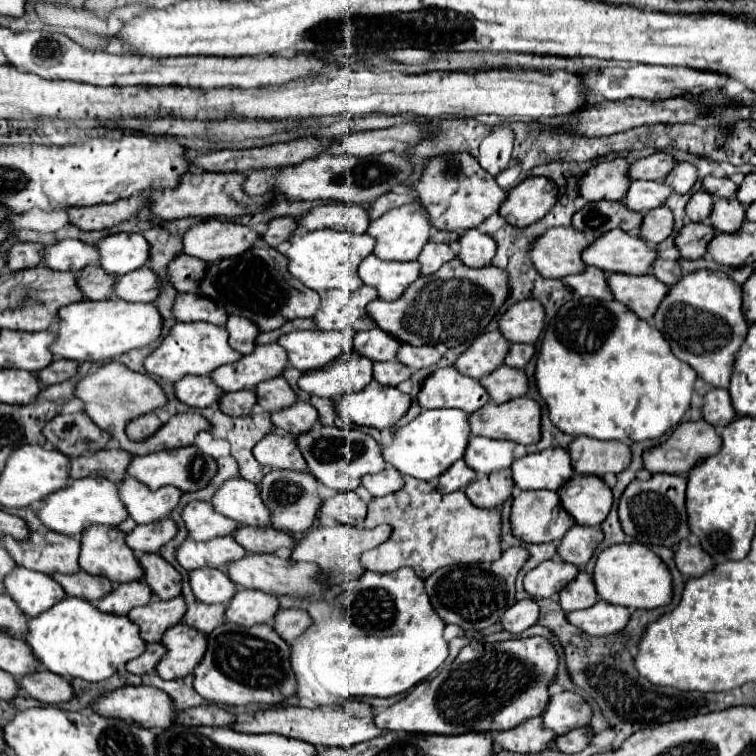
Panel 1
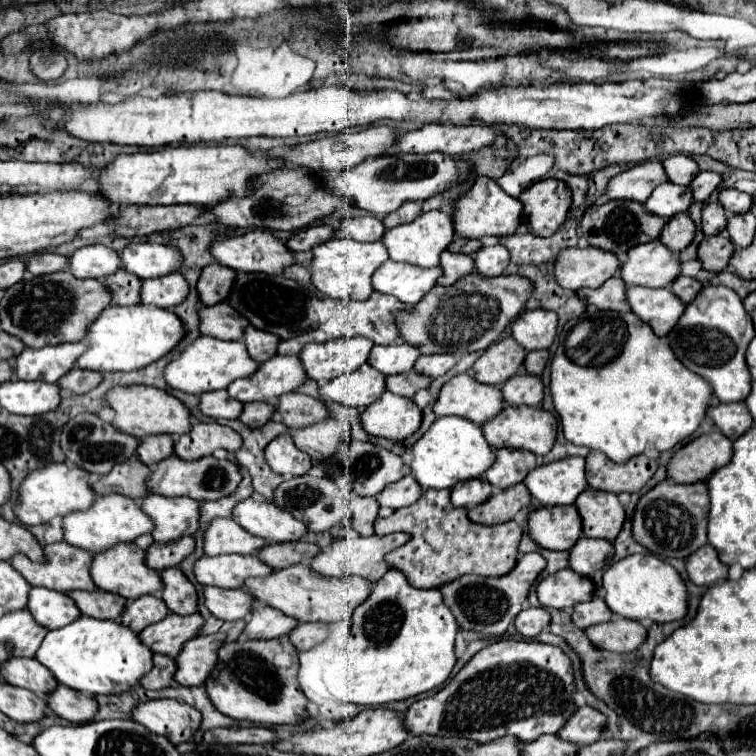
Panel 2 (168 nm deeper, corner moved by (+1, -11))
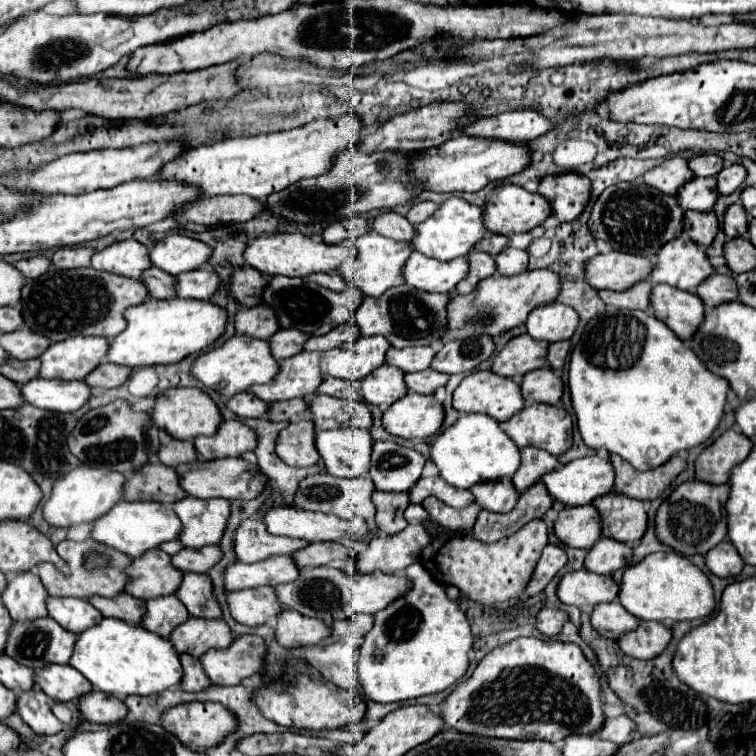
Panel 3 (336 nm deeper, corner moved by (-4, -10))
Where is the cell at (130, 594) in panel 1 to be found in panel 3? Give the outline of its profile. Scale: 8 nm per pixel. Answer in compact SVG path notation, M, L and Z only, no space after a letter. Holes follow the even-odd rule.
M160 596L146 602L146 616L142 620L142 626L162 638L168 638L170 632L188 620L186 606L176 596Z

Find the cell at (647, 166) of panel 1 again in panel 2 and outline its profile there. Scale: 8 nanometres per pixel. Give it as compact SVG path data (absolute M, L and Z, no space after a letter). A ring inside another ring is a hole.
M671 155L663 161L663 169L667 179L677 185L689 185L691 179L699 173L697 163L687 155Z

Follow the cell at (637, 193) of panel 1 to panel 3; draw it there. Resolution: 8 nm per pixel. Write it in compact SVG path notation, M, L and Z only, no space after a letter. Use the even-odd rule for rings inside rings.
M692 178L678 190L678 202L684 210L708 212L718 200L718 182L716 178Z

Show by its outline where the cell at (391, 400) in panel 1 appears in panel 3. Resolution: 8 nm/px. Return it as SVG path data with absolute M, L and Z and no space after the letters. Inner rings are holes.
M410 392L402 400L394 402L382 416L384 428L392 436L406 440L430 438L444 422L444 406L434 396L422 396Z

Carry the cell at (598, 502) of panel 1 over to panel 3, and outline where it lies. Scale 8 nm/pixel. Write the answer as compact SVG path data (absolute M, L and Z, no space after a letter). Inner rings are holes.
M610 492L592 502L602 516L602 534L618 542L634 544L648 528L648 514L640 500Z

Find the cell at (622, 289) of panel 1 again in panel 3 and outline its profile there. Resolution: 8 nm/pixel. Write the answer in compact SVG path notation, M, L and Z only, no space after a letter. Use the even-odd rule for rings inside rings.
M656 284L652 288L652 310L680 340L690 340L694 330L702 324L704 306L698 294L672 288L668 284Z

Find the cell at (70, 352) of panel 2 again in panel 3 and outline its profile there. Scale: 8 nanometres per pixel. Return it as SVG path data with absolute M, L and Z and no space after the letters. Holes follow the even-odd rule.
M74 336L52 344L42 356L42 378L84 380L98 368L110 348L108 338L102 336Z

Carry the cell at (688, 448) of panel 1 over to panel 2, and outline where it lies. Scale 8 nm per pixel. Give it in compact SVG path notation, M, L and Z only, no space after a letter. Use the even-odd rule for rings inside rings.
M713 431L683 445L667 465L667 477L675 483L697 483L729 463L733 443L723 433Z

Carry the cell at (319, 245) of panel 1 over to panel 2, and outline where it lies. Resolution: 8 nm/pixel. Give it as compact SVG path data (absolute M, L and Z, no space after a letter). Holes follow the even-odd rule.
M337 235L321 245L315 245L311 249L311 283L317 291L321 291L325 297L336 300L336 311L341 309L347 301L365 301L371 293L371 275L373 271L389 259L385 245L381 241L375 243L359 243L353 239L347 239L343 235Z

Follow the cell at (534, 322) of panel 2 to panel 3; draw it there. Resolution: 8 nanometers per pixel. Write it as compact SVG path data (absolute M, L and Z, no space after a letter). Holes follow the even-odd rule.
M546 304L530 312L526 328L528 334L536 340L546 342L558 342L572 338L576 326L578 326L578 312L566 304Z

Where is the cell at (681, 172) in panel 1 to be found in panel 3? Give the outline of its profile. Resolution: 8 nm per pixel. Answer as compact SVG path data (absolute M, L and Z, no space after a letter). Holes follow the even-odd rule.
M730 164L726 166L720 174L718 174L718 190L720 194L732 194L734 190L738 190L742 186L742 182L746 180L748 172L742 164Z

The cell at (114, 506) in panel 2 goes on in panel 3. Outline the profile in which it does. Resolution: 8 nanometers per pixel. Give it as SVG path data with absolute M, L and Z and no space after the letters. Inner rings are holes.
M122 500L118 502L106 516L98 518L94 522L94 532L92 538L96 542L108 544L132 558L142 556L146 550L158 548L162 542L176 540L182 530L182 524L178 522L174 510L170 504L160 504L160 502L128 502Z

